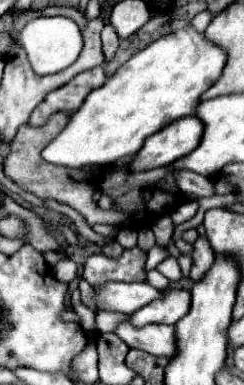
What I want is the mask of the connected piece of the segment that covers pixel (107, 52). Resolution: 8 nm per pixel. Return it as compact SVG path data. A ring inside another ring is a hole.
M106 24L102 30L102 54L106 60L112 60L114 52L118 50L118 44L120 44L118 34L114 32L114 28L110 24Z

